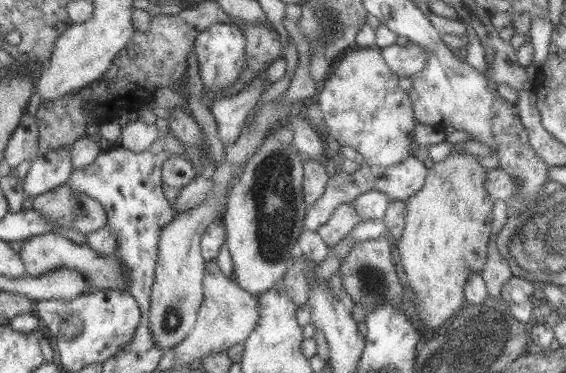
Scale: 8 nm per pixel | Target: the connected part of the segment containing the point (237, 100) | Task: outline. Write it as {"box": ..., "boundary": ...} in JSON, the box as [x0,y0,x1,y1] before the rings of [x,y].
{"box":[210,69,267,148],"boundary":[[[267,69],[261,70],[240,92],[214,99],[214,103],[210,105],[210,112],[217,122],[218,138],[225,148],[237,141],[245,127],[244,120],[248,112],[256,106],[260,96],[264,94],[267,74]]]}

